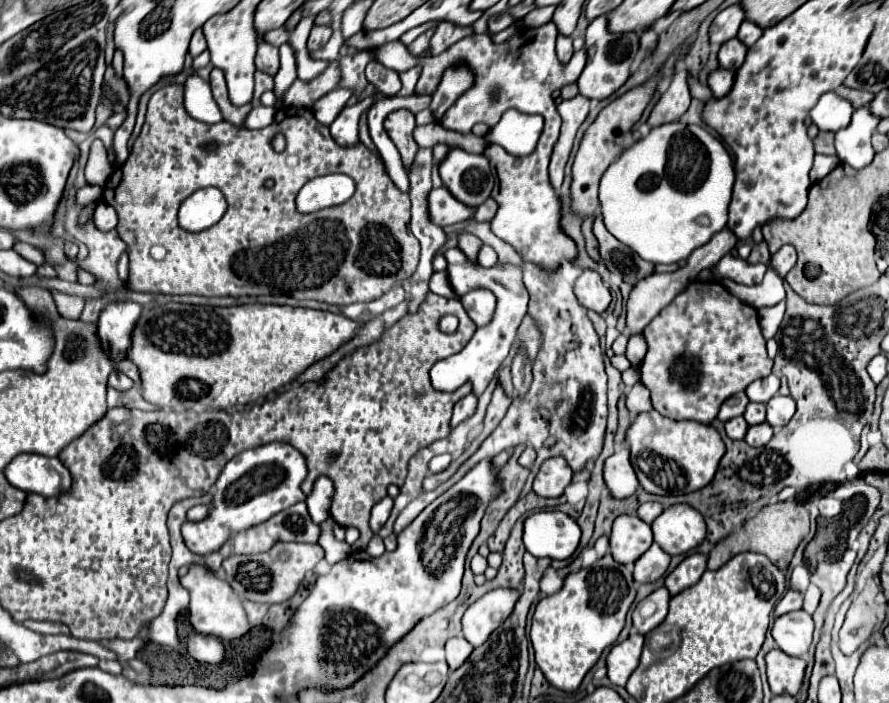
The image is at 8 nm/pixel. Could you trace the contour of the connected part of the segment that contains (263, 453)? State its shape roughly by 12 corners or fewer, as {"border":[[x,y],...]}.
{"border":[[284,442],[240,452],[214,508],[186,521],[206,556],[236,532],[306,500],[304,456]]}

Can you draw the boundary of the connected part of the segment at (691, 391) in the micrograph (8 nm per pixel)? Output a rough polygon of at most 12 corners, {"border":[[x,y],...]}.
{"border":[[690,282],[644,328],[652,408],[710,424],[772,372],[758,312]]}

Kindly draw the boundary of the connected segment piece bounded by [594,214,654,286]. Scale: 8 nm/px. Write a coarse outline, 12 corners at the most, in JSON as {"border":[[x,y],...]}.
{"border":[[600,214],[594,234],[600,256],[610,272],[622,272],[634,286],[654,272],[642,260],[620,244],[604,226]]}

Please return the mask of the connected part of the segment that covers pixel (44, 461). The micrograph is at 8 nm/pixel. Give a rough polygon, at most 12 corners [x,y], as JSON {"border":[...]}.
{"border":[[20,454],[4,468],[6,480],[42,496],[70,488],[58,458]]}

